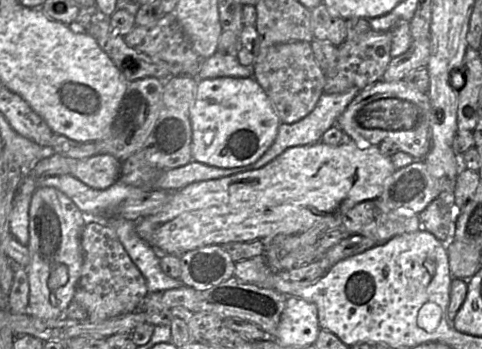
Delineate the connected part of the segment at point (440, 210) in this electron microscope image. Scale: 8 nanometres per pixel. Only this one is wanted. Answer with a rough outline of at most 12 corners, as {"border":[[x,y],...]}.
{"border":[[437,197],[419,213],[424,230],[441,242],[455,240],[455,202]]}

